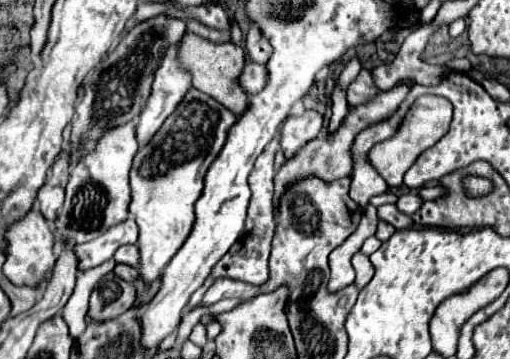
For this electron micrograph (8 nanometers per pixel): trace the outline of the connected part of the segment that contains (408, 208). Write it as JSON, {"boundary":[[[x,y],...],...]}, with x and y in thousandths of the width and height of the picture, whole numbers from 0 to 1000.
{"boundary":[[[798,538],[798,543],[786,543],[782,560],[778,560],[778,582],[806,599],[810,588],[818,588],[822,577],[829,571],[829,554],[822,543],[810,543],[810,538]]]}

